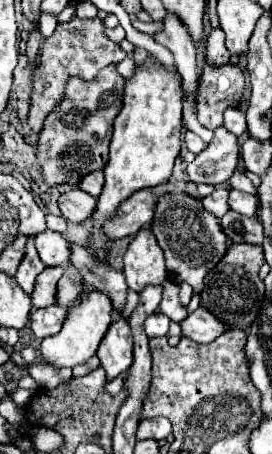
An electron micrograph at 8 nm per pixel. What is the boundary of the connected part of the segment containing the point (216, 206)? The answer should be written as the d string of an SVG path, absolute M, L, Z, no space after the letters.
M215 187L215 191L209 197L201 199L203 209L209 211L209 213L213 213L217 219L221 219L229 211L229 207L227 207L227 195L229 195L229 189Z

